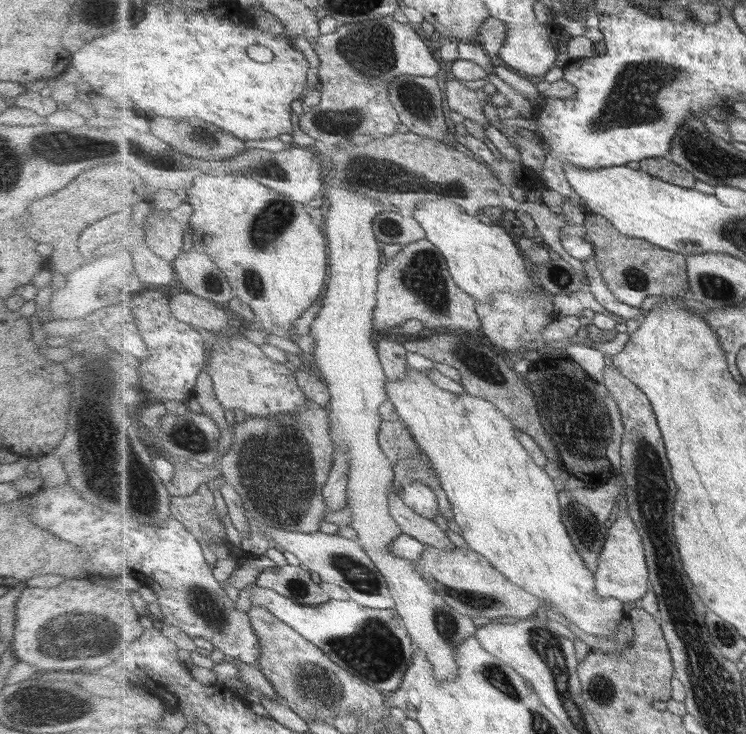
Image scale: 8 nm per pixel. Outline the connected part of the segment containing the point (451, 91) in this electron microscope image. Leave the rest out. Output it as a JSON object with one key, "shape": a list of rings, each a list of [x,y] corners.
{"shape":[[[445,79],[445,94],[448,106],[451,110],[460,113],[465,119],[476,121],[485,130],[489,126],[485,114],[483,114],[483,103],[491,104],[490,95],[483,89],[471,90],[461,84],[461,80]]]}

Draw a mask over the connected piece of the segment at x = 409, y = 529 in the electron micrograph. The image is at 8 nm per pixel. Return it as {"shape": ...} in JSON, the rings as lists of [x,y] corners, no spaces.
{"shape":[[[400,494],[389,495],[389,506],[391,506],[391,516],[399,522],[405,534],[413,536],[425,545],[439,547],[443,551],[455,549],[455,545],[449,540],[445,531],[441,530],[431,519],[409,508]]]}

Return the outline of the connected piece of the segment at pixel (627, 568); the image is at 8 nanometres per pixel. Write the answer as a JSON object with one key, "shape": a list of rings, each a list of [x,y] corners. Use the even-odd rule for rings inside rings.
{"shape":[[[629,510],[621,511],[621,518],[609,527],[609,536],[605,549],[601,551],[599,557],[599,567],[597,567],[596,588],[599,597],[603,599],[615,597],[622,602],[638,603],[647,591],[649,591],[649,567],[646,559],[646,550],[642,535],[639,534],[638,527],[631,516]]]}

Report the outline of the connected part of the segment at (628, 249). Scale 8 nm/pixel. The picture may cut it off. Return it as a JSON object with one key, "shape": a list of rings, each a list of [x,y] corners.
{"shape":[[[593,212],[586,215],[586,235],[594,246],[597,268],[611,292],[628,306],[639,308],[649,296],[690,296],[688,257],[665,250],[652,242],[631,238],[623,234],[603,215]]]}

